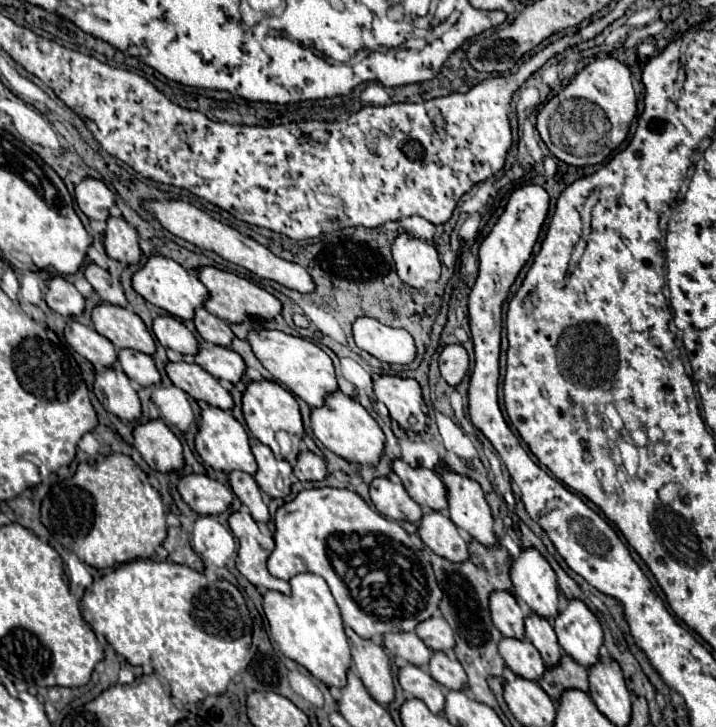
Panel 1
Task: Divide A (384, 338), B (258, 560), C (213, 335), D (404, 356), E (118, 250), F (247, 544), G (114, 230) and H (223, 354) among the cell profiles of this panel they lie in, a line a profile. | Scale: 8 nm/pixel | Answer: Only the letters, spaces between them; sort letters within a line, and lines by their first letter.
A D
B F
C
E G
H

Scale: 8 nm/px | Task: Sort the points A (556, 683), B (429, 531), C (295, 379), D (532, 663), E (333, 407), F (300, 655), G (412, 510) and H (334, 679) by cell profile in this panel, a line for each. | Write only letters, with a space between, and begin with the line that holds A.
A
B
C
D
E
F H
G

